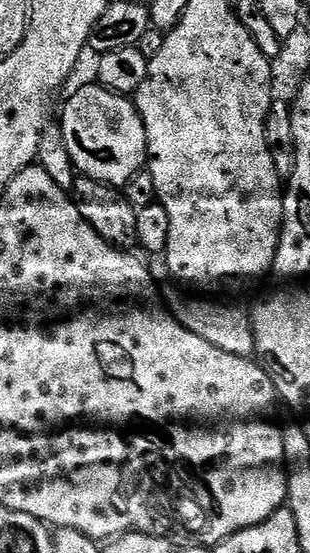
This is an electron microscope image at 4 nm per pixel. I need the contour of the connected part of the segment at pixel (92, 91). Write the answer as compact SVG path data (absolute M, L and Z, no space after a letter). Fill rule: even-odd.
M93 84L76 90L64 106L64 115L58 119L72 164L81 175L123 188L148 161L148 137L144 121L136 111L131 97L115 94L113 90Z

